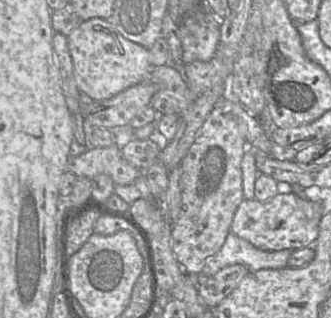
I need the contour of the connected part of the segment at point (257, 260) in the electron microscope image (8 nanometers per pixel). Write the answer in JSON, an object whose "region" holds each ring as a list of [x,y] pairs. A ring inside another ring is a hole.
{"region":[[[229,233],[221,249],[206,260],[199,275],[211,277],[225,267],[234,264],[245,265],[250,272],[261,269],[282,269],[287,267],[292,251],[290,249],[261,250],[249,241]]]}

